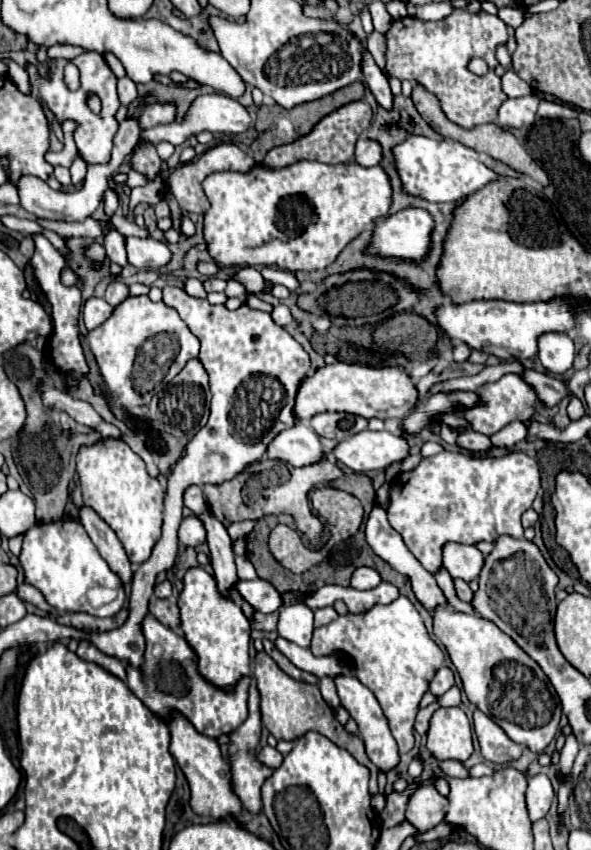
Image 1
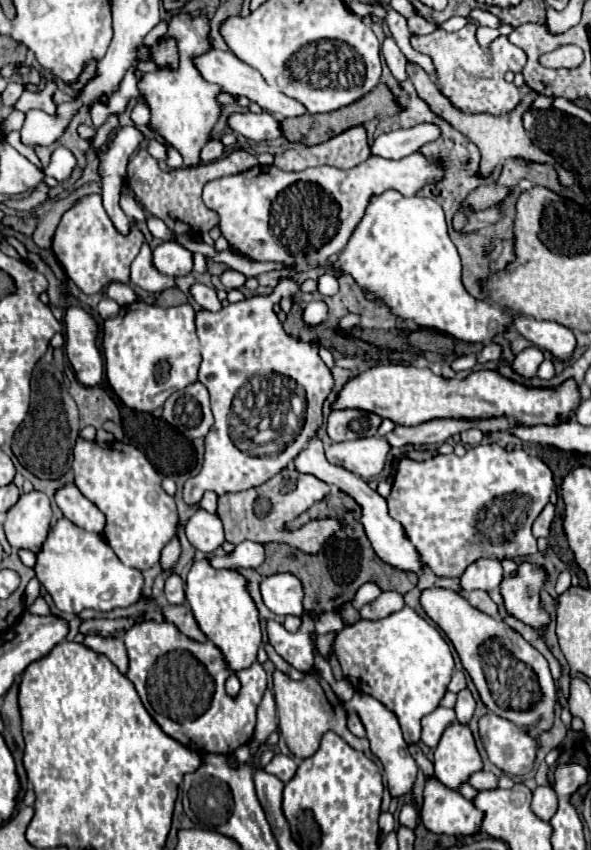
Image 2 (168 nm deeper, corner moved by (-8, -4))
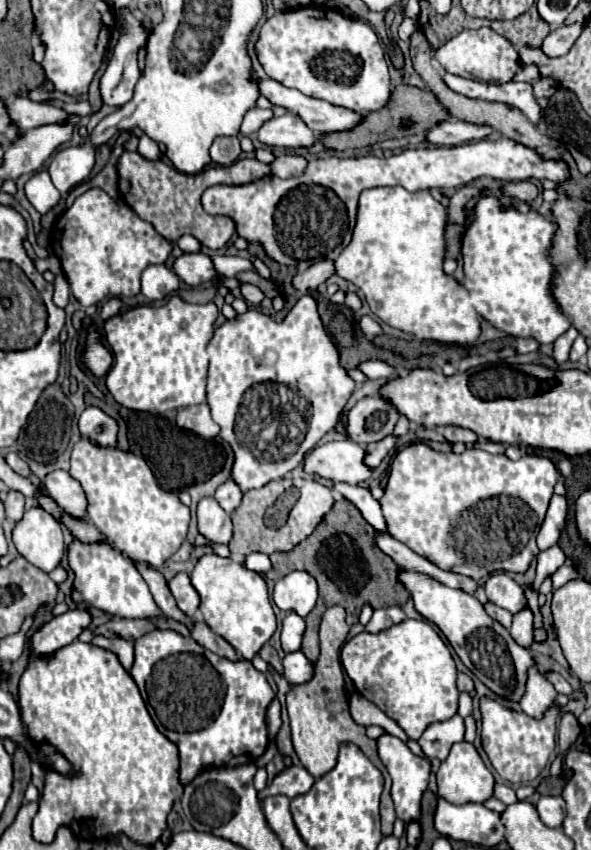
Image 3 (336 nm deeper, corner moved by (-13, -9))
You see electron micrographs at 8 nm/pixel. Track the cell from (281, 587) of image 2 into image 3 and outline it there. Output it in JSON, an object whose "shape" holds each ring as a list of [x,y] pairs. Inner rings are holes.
{"shape":[[[290,572],[276,582],[272,598],[280,610],[296,612],[304,618],[318,598],[316,580],[308,572]]]}

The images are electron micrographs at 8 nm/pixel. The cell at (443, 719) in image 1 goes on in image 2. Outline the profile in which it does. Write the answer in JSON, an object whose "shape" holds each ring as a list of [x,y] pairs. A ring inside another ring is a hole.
{"shape":[[[455,723],[445,729],[435,749],[435,777],[449,789],[467,783],[469,777],[483,769],[481,755],[469,727]]]}

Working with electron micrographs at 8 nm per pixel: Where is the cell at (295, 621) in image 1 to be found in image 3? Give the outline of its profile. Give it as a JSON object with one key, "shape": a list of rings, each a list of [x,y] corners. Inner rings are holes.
{"shape":[[[290,612],[284,618],[284,628],[282,628],[282,648],[284,652],[294,652],[300,650],[300,642],[302,642],[302,634],[304,634],[304,620]]]}

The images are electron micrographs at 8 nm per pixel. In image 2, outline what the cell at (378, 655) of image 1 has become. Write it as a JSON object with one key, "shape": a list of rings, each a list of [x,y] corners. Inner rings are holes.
{"shape":[[[403,607],[385,619],[361,619],[355,625],[341,629],[333,649],[345,679],[355,691],[381,701],[395,713],[405,741],[419,743],[421,719],[439,707],[453,673],[453,655],[437,627],[419,617],[411,607]]]}

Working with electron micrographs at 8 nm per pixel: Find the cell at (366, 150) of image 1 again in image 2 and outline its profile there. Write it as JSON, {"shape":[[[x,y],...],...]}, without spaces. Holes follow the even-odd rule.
{"shape":[[[419,123],[415,127],[397,129],[377,137],[373,143],[373,155],[385,157],[385,159],[407,157],[439,137],[441,137],[441,129],[435,123]]]}

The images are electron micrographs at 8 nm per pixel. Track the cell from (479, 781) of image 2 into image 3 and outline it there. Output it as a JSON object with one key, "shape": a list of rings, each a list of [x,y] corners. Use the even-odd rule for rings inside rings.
{"shape":[[[496,784],[496,786],[494,786],[494,796],[496,796],[498,800],[502,800],[504,804],[514,804],[514,802],[516,802],[514,790],[512,790],[510,786],[504,786],[504,784]]]}

